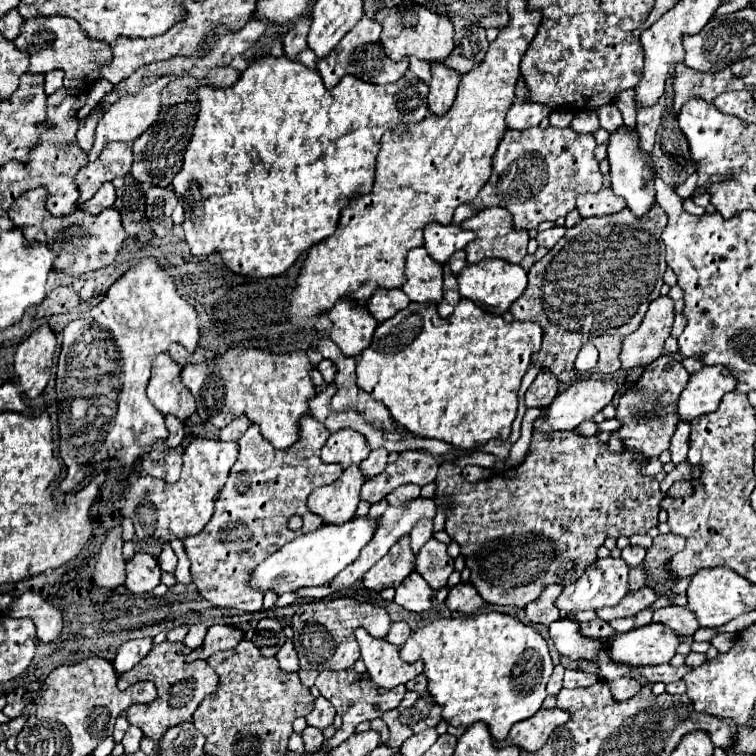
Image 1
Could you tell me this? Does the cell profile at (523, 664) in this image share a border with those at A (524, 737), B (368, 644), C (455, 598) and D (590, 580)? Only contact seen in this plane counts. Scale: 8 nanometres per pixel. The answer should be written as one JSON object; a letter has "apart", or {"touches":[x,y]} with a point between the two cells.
{"A":{"touches":[517,722]},"B":{"touches":[410,662]},"C":{"touches":[471,614]},"D":"apart"}

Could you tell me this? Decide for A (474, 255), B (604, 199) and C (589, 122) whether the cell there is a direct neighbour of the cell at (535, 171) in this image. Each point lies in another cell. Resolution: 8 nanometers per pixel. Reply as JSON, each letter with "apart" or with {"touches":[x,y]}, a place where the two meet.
{"A":{"touches":[500,207]},"B":{"touches":[585,192]},"C":{"touches":[579,132]}}

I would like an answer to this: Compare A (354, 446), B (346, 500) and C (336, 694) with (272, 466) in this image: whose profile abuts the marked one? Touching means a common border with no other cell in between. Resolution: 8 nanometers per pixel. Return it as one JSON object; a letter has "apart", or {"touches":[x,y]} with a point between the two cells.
{"A":{"touches":[328,462]},"B":{"touches":[314,490]},"C":"apart"}

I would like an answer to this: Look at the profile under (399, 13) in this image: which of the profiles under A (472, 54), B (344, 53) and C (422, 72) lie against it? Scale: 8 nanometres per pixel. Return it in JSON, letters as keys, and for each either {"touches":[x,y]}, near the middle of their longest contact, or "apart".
{"A":{"touches":[453,46]},"B":{"touches":[382,47]},"C":{"touches":[418,58]}}

